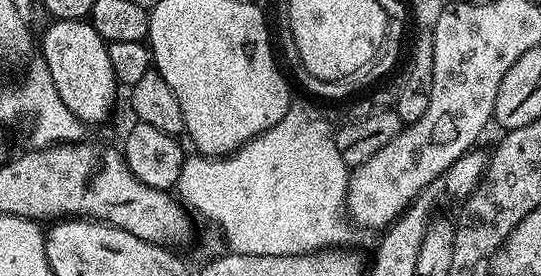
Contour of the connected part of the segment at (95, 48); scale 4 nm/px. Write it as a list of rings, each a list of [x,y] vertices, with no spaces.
[[[59,18],[54,22],[56,24],[49,25],[43,36],[41,56],[47,62],[51,81],[57,86],[57,94],[61,94],[61,102],[65,102],[65,106],[69,106],[72,114],[81,121],[105,119],[115,104],[117,89],[107,53],[108,41],[103,40],[86,19]]]

